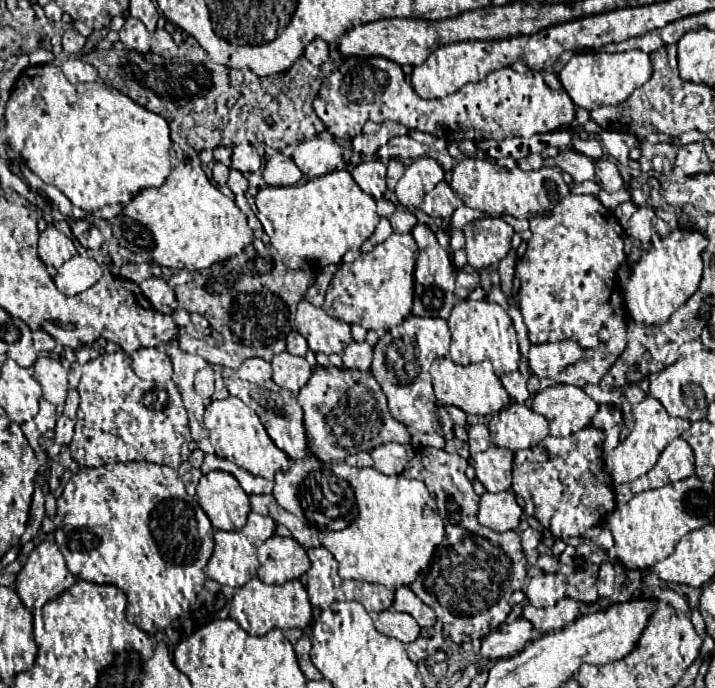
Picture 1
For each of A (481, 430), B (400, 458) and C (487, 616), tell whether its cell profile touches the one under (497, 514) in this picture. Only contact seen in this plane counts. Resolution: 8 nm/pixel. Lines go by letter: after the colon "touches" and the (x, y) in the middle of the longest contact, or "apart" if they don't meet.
A: apart
B: apart
C: touches (484, 525)

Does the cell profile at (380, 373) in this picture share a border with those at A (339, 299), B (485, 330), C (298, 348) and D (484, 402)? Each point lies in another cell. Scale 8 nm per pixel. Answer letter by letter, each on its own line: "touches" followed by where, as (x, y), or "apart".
A: touches (395, 325)
B: touches (450, 336)
C: apart
D: touches (431, 380)

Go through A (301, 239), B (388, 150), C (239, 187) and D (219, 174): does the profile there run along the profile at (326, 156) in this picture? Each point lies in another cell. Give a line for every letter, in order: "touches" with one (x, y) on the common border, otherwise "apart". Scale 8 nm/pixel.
A: touches (322, 173)
B: apart
C: apart
D: apart

